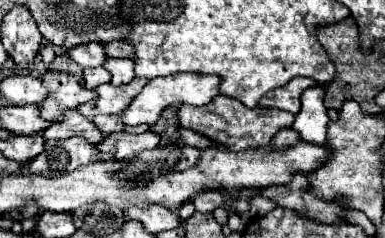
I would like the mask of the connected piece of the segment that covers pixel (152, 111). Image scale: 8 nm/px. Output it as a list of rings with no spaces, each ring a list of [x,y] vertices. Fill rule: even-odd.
[[[178,73],[178,75],[150,79],[146,87],[142,87],[142,91],[136,95],[136,99],[130,101],[126,111],[122,111],[118,117],[122,119],[122,123],[128,125],[140,125],[140,123],[154,125],[160,117],[160,111],[172,103],[190,103],[190,105],[210,103],[218,95],[218,83],[220,83],[218,75],[202,75],[202,73]]]

